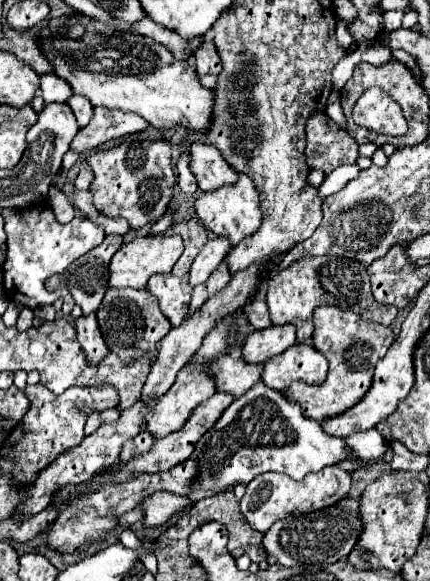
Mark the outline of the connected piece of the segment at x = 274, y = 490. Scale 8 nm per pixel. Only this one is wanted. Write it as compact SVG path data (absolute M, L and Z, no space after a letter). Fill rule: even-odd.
M330 466L320 472L308 474L300 482L292 480L290 476L278 474L278 472L260 474L246 486L246 494L240 500L242 514L256 532L266 534L270 530L270 526L280 518L286 518L290 514L306 514L306 512L314 512L314 510L332 506L334 502L338 502L340 498L344 498L348 494L350 482L352 482L350 474L340 466Z

